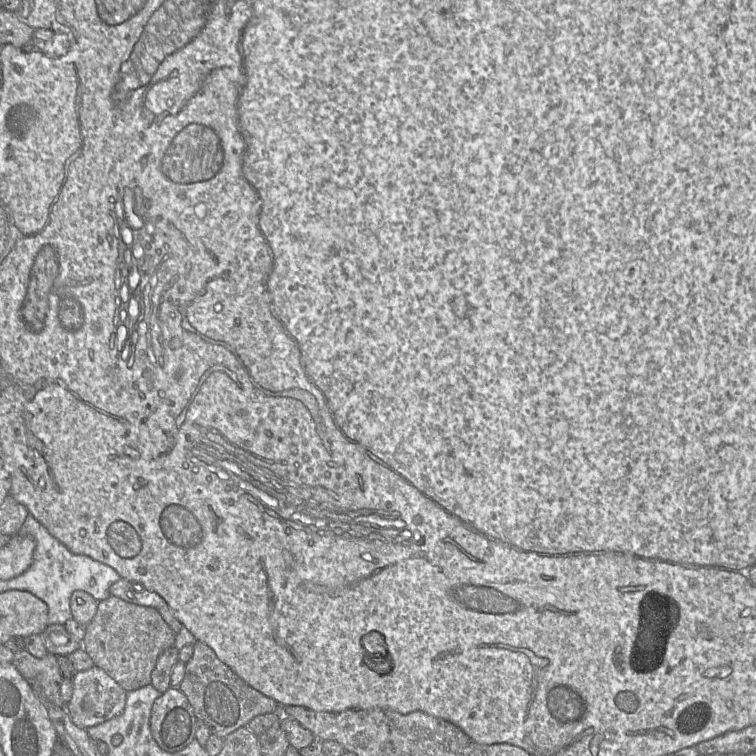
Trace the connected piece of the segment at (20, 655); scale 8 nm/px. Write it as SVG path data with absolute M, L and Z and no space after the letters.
M26 650L14 653L13 665L30 684L38 697L45 697L49 702L59 707L66 707L60 694L63 681L57 656L47 654L43 658L36 658Z

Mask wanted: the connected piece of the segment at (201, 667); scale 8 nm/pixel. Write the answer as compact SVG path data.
M205 643L193 644L193 655L185 665L184 678L179 689L187 697L197 720L203 721L211 733L225 738L240 727L246 726L254 717L278 712L280 705L270 697L249 686Z

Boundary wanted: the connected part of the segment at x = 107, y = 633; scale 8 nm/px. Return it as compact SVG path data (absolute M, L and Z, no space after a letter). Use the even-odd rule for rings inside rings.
M109 596L98 602L94 618L85 626L82 647L94 666L104 670L125 691L130 692L151 684L151 673L160 654L175 644L175 633L153 607L127 602ZM120 636L122 645L113 649L110 640Z

